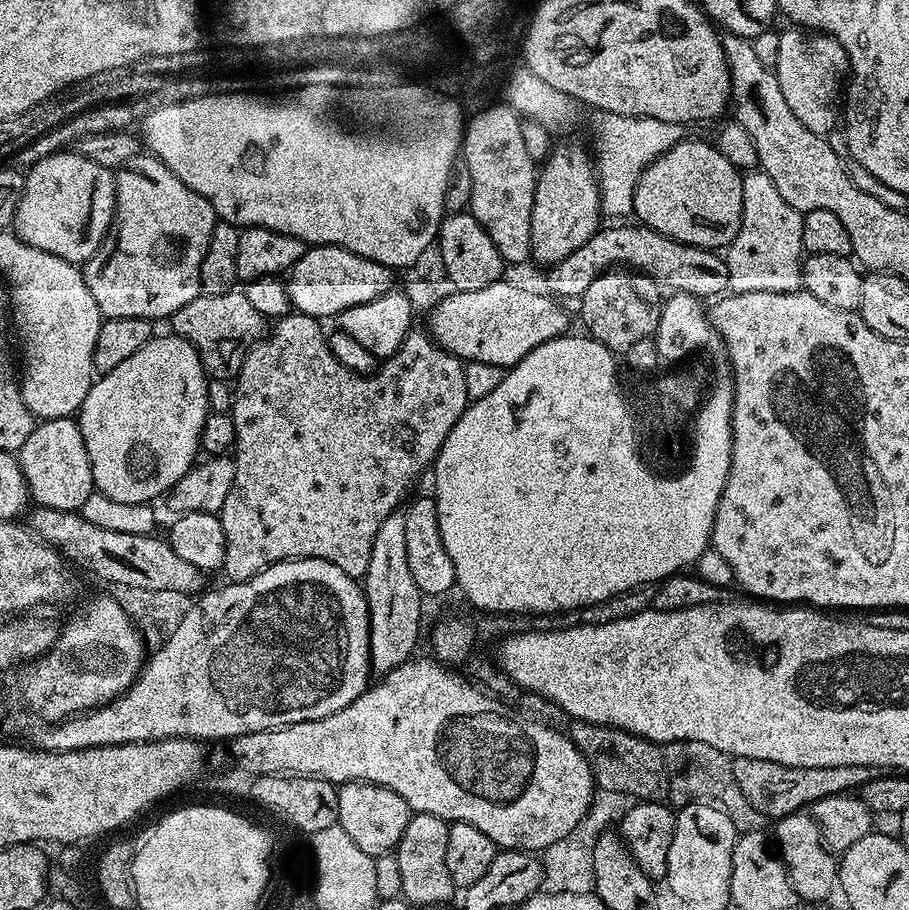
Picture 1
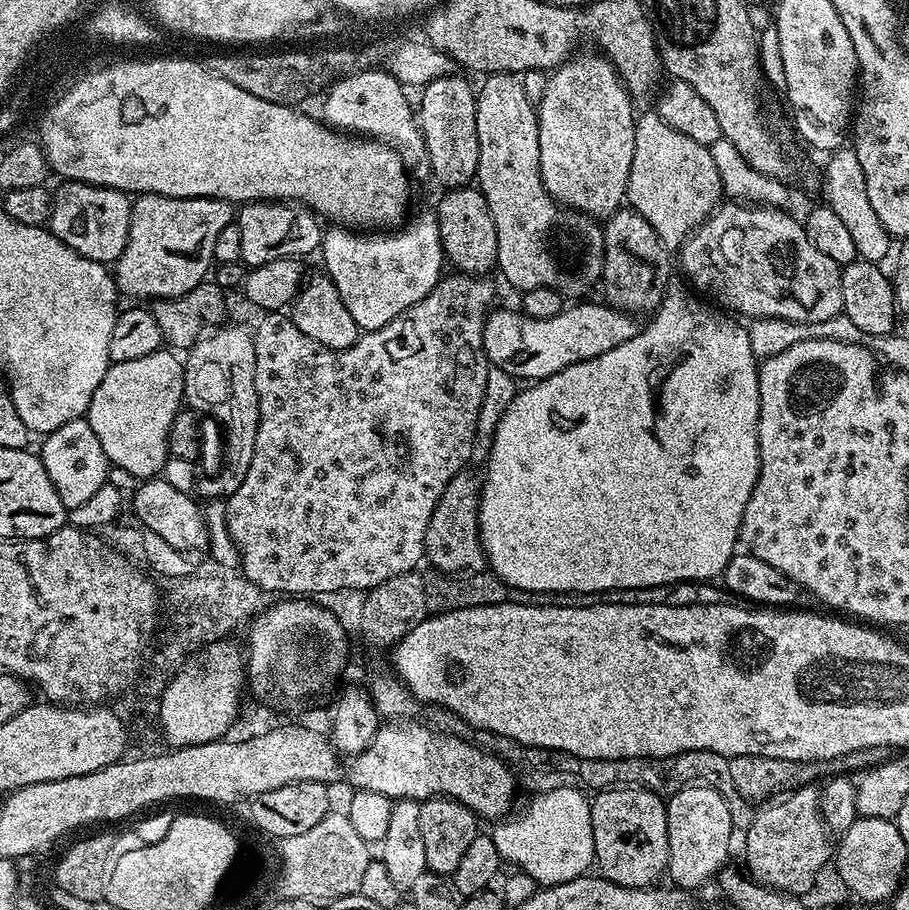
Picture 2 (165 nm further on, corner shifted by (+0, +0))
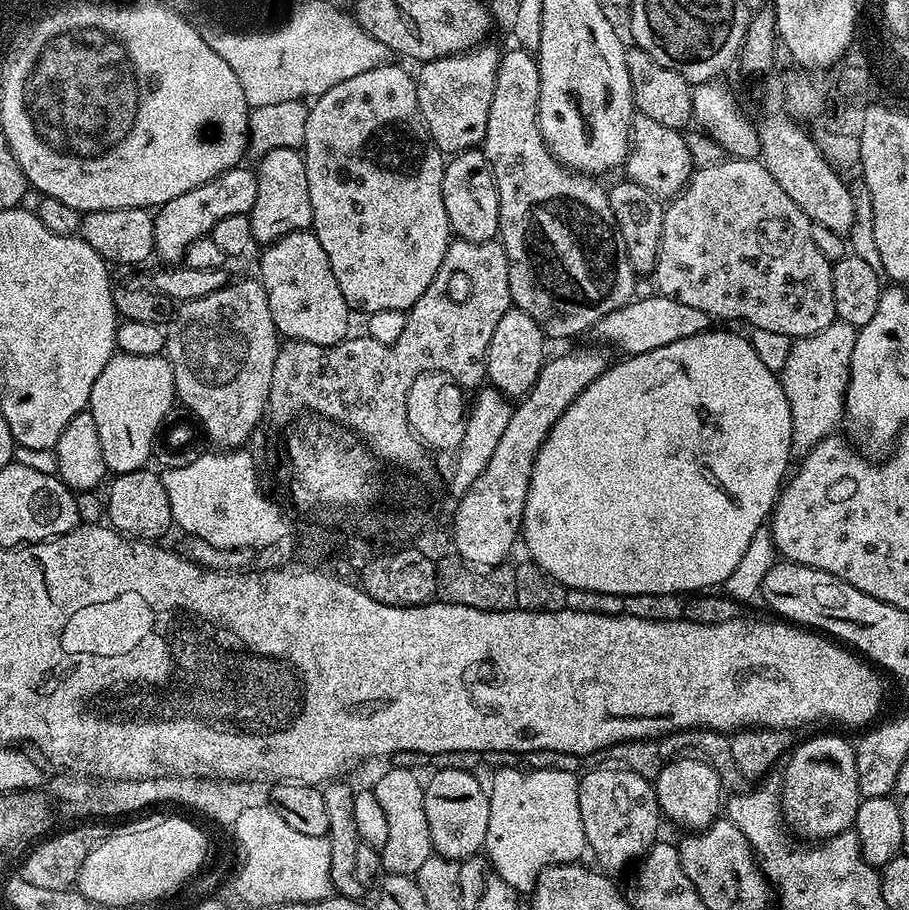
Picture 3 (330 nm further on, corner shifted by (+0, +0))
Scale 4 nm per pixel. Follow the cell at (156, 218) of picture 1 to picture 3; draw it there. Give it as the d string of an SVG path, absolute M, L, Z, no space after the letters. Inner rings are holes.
M244 167L226 170L221 176L216 176L194 190L186 190L186 194L178 194L178 198L170 198L170 202L155 209L154 252L157 257L161 256L164 262L183 261L188 247L198 238L209 235L219 220L230 218L230 214L247 216L252 211L254 198L258 198L258 181L255 171L251 167Z

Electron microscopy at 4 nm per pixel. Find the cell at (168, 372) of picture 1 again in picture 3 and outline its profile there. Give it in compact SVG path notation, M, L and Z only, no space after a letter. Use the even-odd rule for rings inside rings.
M113 355L110 362L106 362L106 370L98 374L98 382L94 382L94 390L90 390L88 408L94 423L98 425L98 442L102 442L102 458L106 462L108 472L119 474L133 472L145 467L154 456L156 435L162 425L169 419L168 411L174 405L176 387L172 377L172 368L163 355L158 356L125 356Z

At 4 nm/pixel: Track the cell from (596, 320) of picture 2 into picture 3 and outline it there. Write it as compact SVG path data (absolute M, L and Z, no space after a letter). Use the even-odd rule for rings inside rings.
M659 294L651 295L644 296L641 300L633 298L598 321L594 335L601 340L599 343L613 344L624 356L637 356L658 350L658 346L670 346L670 342L678 342L678 338L702 334L713 327L713 317L697 310L695 306L685 306L682 302L674 302L674 298Z

